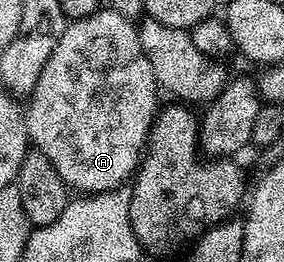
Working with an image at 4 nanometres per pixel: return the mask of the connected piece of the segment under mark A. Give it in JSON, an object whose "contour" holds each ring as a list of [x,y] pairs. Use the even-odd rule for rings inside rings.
{"contour":[[[119,16],[75,18],[67,25],[54,54],[48,56],[44,72],[40,72],[38,89],[25,107],[26,133],[30,141],[60,172],[71,191],[82,196],[103,194],[125,187],[139,167],[150,126],[154,122],[160,87],[154,81],[152,64],[142,55],[138,26]]]}

